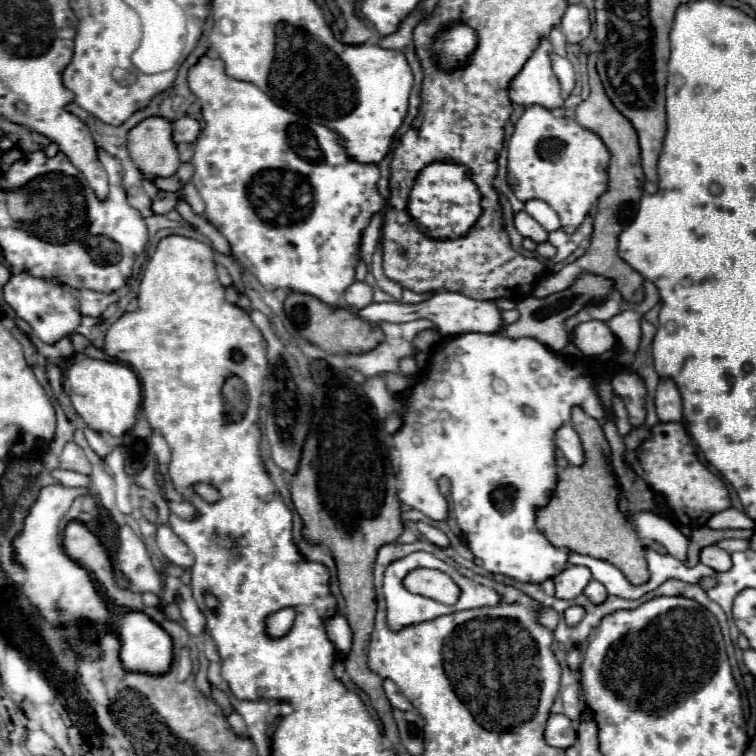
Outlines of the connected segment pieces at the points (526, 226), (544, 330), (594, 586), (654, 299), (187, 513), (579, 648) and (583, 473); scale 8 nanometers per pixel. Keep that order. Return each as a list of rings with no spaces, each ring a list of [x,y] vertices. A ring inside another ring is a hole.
[[[524,210],[514,214],[514,226],[522,236],[532,238],[534,242],[546,242],[548,240],[548,232],[532,216],[528,216]]]
[[[598,274],[580,276],[580,278],[576,278],[576,282],[572,286],[568,286],[562,292],[556,292],[556,294],[546,296],[546,298],[528,296],[524,300],[520,300],[518,302],[520,320],[514,322],[514,324],[504,326],[496,334],[508,336],[508,338],[534,338],[534,340],[542,342],[548,350],[560,352],[568,344],[568,336],[566,336],[564,322],[568,318],[572,318],[574,314],[578,314],[578,310],[582,310],[586,306],[598,306],[604,298],[608,298],[612,294],[612,290],[614,290],[614,280],[610,280],[606,276],[598,276]]]
[[[590,580],[590,584],[586,586],[584,594],[586,594],[586,598],[588,598],[590,602],[604,602],[604,600],[608,598],[606,588],[604,588],[600,582],[596,582],[596,580]]]
[[[646,280],[646,282],[644,282],[644,290],[646,290],[646,298],[644,298],[644,302],[642,302],[642,304],[638,304],[638,306],[634,308],[634,310],[636,310],[636,312],[640,312],[640,314],[648,312],[654,304],[658,304],[658,302],[660,302],[658,288],[656,288],[650,280]]]
[[[182,500],[182,502],[168,502],[168,506],[170,506],[170,510],[174,512],[174,514],[178,514],[180,518],[184,518],[184,520],[190,520],[190,518],[194,518],[194,514],[196,514],[196,510],[194,510],[194,506],[190,504],[190,502],[186,502],[186,500]]]
[[[576,644],[568,654],[566,654],[566,664],[572,672],[578,672],[580,670],[580,664],[582,664],[582,652],[584,652],[584,644]]]
[[[580,406],[572,408],[572,424],[584,446],[584,464],[568,464],[558,474],[558,482],[550,496],[550,502],[544,508],[536,510],[536,528],[554,546],[608,560],[610,564],[618,566],[632,584],[644,584],[650,576],[646,568],[644,548],[630,522],[618,510],[620,492],[612,474],[610,446],[604,438],[604,430],[600,422],[590,418]]]

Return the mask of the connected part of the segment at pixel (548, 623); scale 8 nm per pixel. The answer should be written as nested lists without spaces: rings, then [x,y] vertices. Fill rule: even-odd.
[[[542,608],[536,618],[538,618],[538,624],[546,626],[548,630],[554,630],[556,624],[558,624],[558,620],[560,620],[560,614],[554,608]]]

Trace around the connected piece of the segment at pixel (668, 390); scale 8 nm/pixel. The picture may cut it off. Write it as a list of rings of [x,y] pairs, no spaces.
[[[660,378],[656,388],[656,414],[662,422],[682,420],[682,398],[674,380],[670,378]]]

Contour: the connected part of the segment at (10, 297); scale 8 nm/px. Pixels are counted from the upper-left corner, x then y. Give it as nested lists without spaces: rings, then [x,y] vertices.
[[[12,272],[10,280],[4,284],[4,292],[2,292],[6,304],[10,304],[14,308],[14,312],[26,320],[34,334],[46,342],[46,344],[54,344],[64,336],[70,336],[76,332],[76,328],[80,326],[80,304],[78,300],[60,284],[46,280],[46,278],[36,278],[30,272]]]

